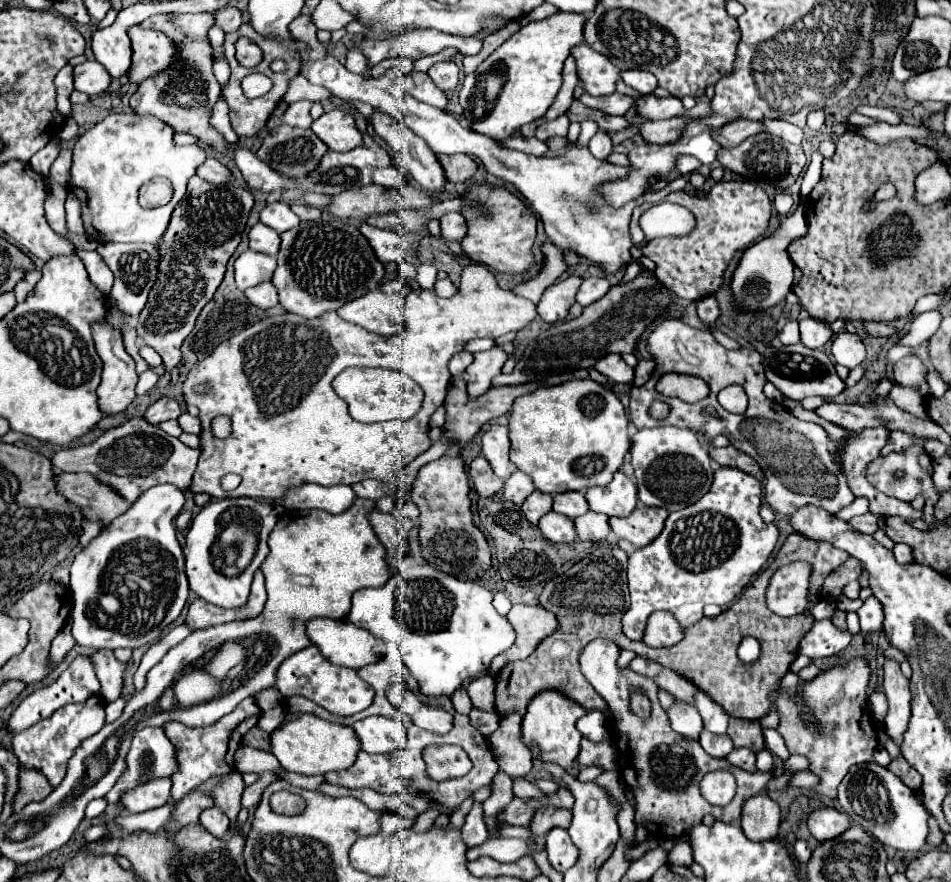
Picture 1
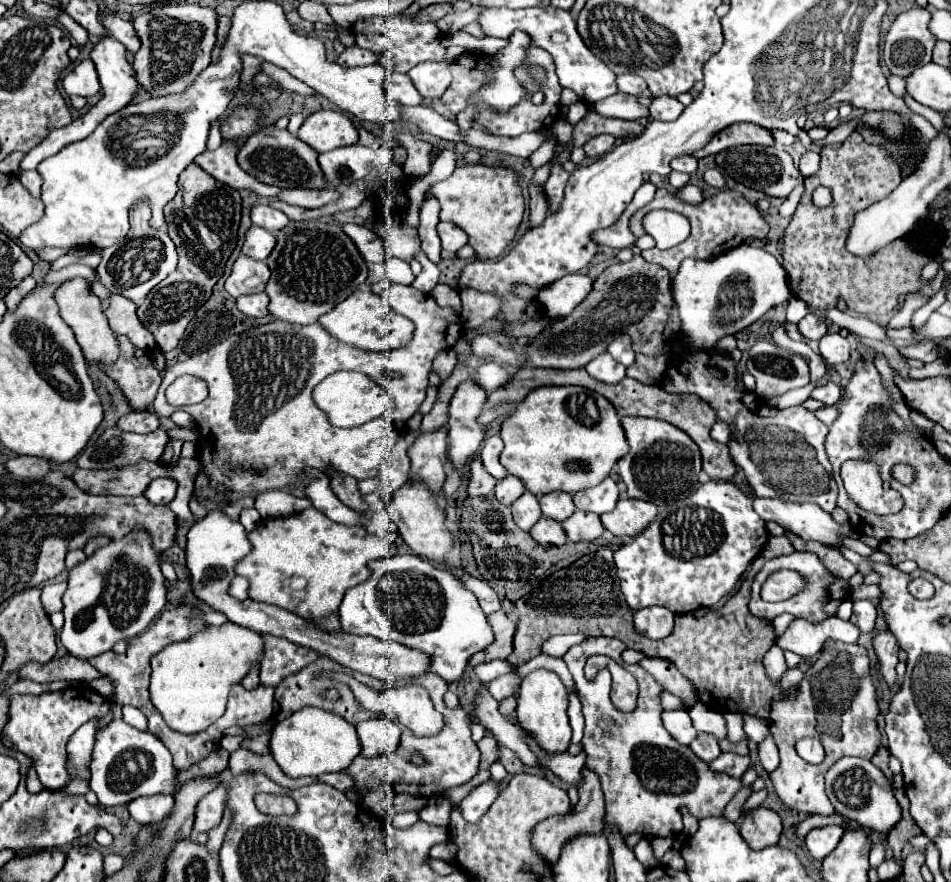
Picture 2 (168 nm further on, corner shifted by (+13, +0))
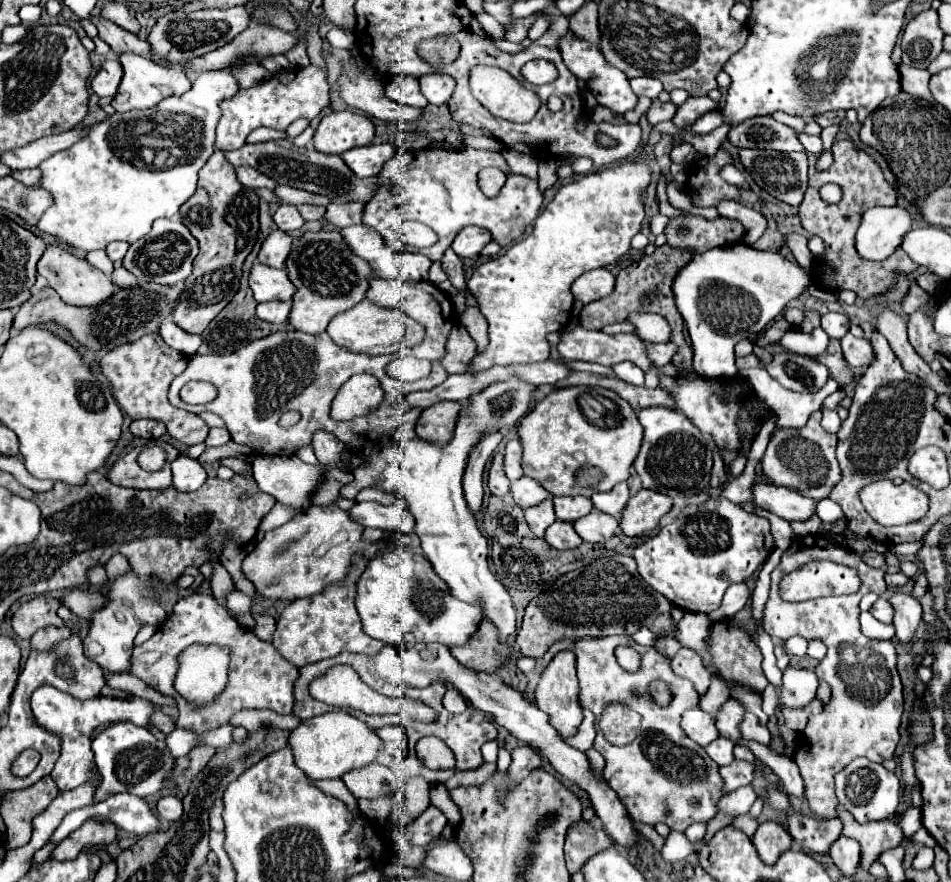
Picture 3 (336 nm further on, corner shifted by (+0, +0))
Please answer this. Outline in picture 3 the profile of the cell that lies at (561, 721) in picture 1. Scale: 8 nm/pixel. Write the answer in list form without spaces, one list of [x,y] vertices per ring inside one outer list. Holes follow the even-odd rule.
[[[562,651],[558,653],[548,667],[544,669],[538,685],[536,685],[536,707],[550,717],[550,725],[560,733],[562,739],[574,737],[578,733],[578,727],[582,723],[582,711],[578,705],[578,677],[576,677],[576,665],[574,665],[574,653]]]

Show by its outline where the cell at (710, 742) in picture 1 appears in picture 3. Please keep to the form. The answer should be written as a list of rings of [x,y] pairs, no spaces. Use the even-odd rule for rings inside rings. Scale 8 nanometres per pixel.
[[[718,737],[716,741],[712,741],[710,745],[706,745],[706,753],[718,763],[718,765],[730,765],[734,761],[734,755],[732,755],[732,749],[734,749],[734,743],[724,739],[724,737]]]

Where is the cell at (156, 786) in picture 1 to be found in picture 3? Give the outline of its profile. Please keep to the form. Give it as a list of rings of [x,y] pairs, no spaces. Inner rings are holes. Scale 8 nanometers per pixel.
[[[166,795],[156,803],[156,813],[164,821],[178,821],[182,817],[182,801],[174,795]]]

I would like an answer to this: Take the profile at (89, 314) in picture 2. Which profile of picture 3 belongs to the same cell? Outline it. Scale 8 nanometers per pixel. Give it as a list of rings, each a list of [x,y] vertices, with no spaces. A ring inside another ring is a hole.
[[[48,247],[46,249],[46,253],[38,261],[38,273],[48,279],[50,287],[60,295],[60,299],[64,299],[64,303],[74,305],[74,307],[98,307],[100,303],[106,303],[114,291],[114,285],[100,269],[92,267],[84,259],[70,255],[62,247]]]

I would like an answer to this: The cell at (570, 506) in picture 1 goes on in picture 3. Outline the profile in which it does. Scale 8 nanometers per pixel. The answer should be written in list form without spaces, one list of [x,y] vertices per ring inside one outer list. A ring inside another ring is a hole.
[[[554,497],[554,511],[560,521],[578,521],[580,517],[588,515],[592,511],[592,501],[588,497]]]

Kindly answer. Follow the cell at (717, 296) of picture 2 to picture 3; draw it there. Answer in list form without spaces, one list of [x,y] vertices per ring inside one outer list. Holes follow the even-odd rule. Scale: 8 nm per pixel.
[[[750,245],[716,247],[704,251],[676,275],[672,291],[684,317],[694,351],[694,371],[704,379],[738,375],[734,345],[752,333],[760,333],[784,307],[812,285],[806,269],[776,251],[758,251]]]

